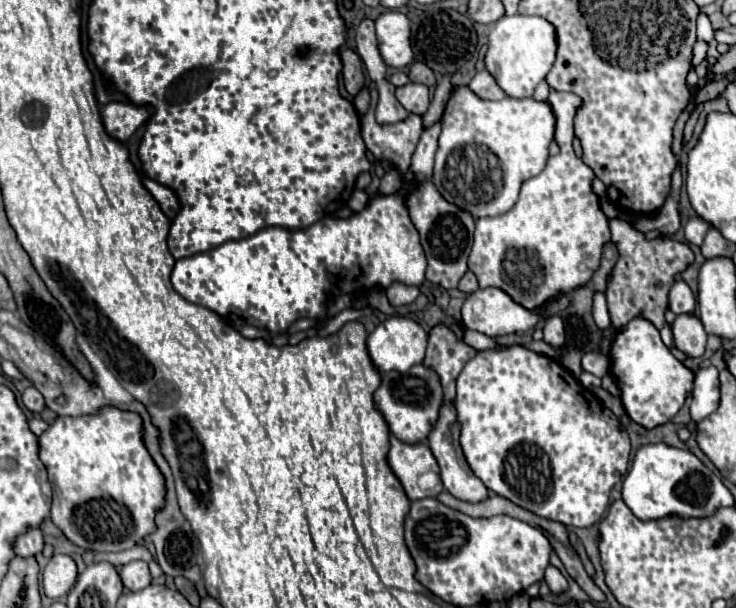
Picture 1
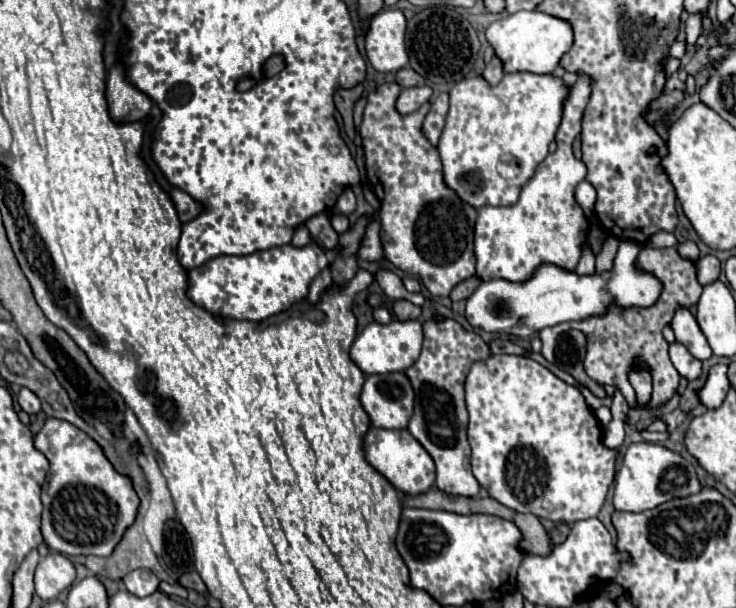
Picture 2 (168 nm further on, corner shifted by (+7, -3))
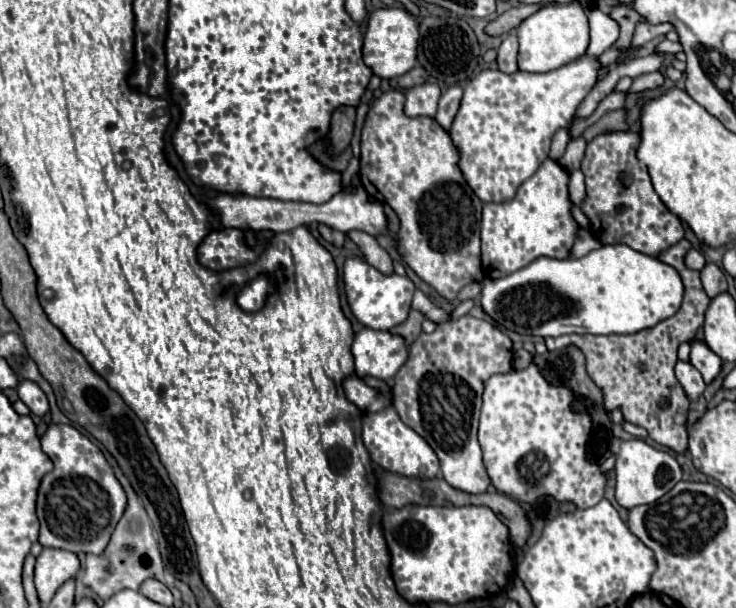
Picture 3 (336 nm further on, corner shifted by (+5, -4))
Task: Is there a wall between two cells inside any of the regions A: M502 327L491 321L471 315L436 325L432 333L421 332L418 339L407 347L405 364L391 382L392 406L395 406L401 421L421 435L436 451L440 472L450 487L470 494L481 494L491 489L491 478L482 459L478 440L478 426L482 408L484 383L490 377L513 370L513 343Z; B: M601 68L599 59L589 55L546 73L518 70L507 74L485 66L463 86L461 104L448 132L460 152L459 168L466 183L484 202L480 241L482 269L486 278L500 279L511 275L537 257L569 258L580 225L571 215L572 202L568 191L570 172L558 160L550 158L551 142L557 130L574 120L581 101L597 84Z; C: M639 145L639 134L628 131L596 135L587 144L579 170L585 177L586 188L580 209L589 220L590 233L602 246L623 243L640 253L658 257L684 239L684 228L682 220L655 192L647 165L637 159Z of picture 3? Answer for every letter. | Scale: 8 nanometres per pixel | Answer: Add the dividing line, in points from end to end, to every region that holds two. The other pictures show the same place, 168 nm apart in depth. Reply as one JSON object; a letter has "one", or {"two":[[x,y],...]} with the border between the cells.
{"A":"one","B":{"two":[[549,158],[516,189],[511,199],[500,202],[484,202]]},"C":"one"}

